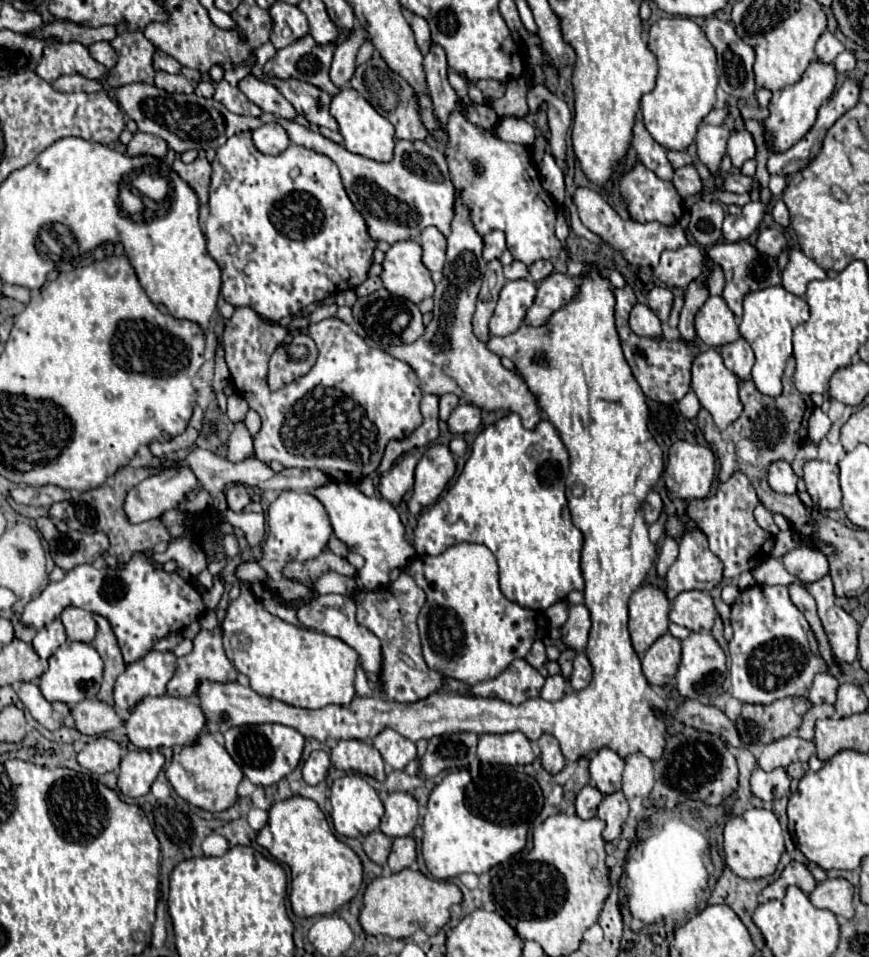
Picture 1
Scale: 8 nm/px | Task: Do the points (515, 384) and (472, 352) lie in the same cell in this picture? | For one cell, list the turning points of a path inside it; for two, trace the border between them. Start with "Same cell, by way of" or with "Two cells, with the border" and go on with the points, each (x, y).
Same cell, by way of (478, 361)

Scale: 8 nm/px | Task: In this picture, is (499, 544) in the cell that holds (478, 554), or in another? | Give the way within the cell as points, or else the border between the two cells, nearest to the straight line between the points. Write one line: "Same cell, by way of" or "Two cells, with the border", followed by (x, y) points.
Two cells, with the border (439, 555), (457, 543), (467, 542), (485, 545), (485, 547), (488, 547), (493, 552), (497, 560), (501, 588)

